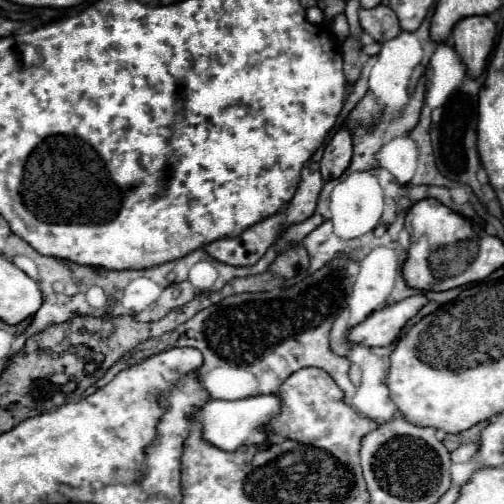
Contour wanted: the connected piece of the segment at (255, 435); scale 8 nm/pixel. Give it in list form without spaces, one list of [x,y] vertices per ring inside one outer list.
[[[251,396],[235,402],[209,400],[193,418],[203,424],[203,438],[221,450],[237,450],[245,444],[265,444],[265,424],[279,414],[279,398],[269,396]]]

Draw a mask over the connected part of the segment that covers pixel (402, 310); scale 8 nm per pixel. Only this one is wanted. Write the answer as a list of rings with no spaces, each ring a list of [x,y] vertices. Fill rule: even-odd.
[[[417,294],[373,312],[367,320],[349,330],[347,342],[351,346],[367,346],[367,348],[391,346],[397,340],[399,330],[405,326],[405,322],[413,318],[425,302],[427,298]]]

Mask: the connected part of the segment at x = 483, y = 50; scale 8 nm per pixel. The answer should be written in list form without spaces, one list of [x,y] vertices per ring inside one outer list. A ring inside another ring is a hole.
[[[471,16],[457,22],[451,34],[455,52],[459,54],[463,66],[467,68],[469,78],[479,78],[487,56],[493,48],[495,24],[489,16]]]

